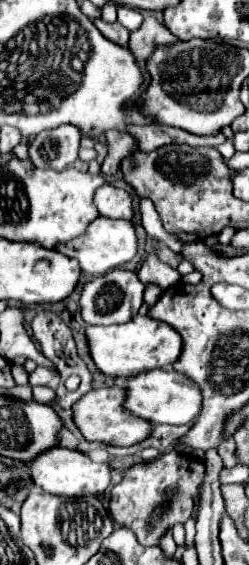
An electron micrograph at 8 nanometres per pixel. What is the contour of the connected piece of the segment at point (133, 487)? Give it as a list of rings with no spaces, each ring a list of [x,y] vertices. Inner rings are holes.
[[[169,450],[155,460],[143,462],[133,466],[125,478],[111,488],[111,500],[109,500],[109,514],[115,520],[115,524],[133,530],[141,546],[159,546],[159,540],[165,530],[171,530],[175,524],[185,524],[193,516],[195,498],[199,494],[199,488],[203,484],[205,476],[205,464],[193,454],[179,454],[177,450]],[[169,486],[177,486],[179,494],[171,500],[163,520],[155,526],[155,530],[147,530],[147,518],[165,500],[165,490]]]

